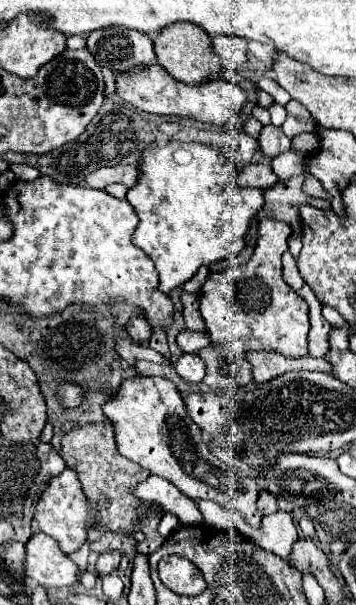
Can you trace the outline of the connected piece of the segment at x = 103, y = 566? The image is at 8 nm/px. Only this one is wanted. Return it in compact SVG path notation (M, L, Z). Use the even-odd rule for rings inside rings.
M106 551L106 553L100 553L98 561L96 561L96 573L100 577L104 575L110 575L112 571L116 571L120 565L120 551Z

